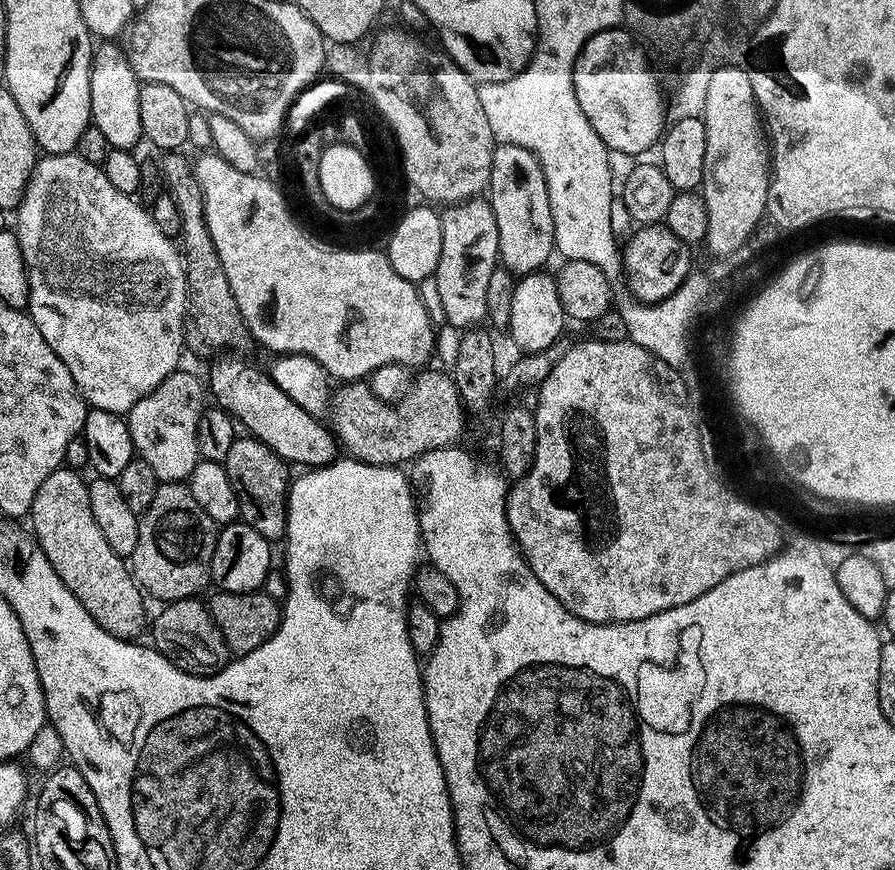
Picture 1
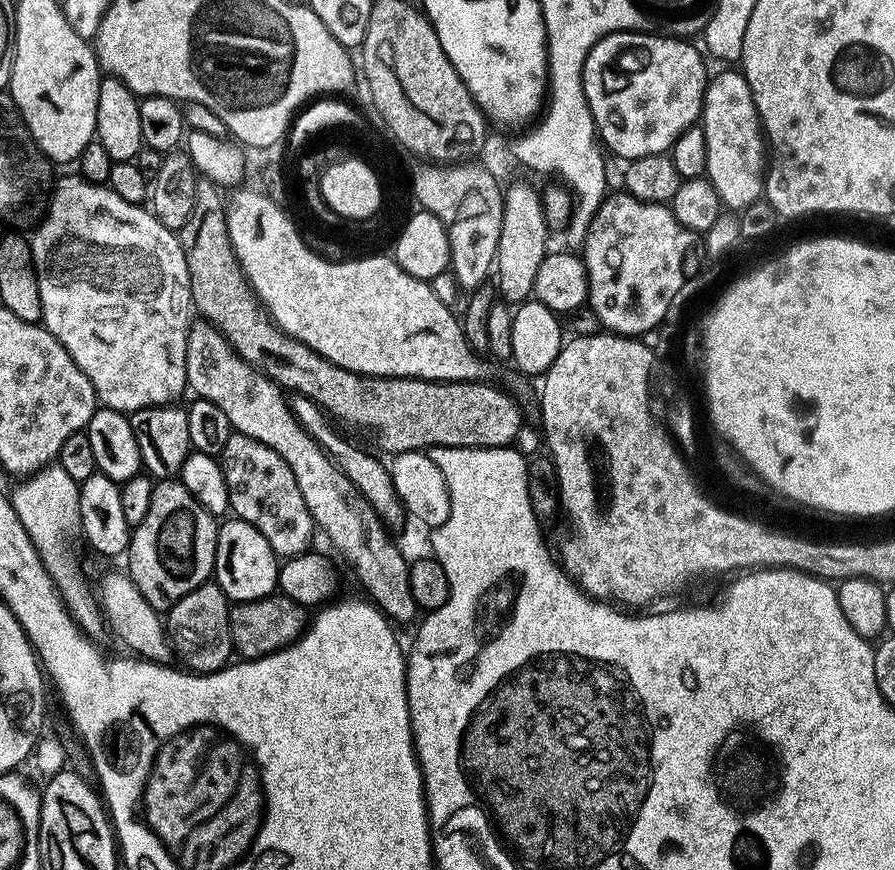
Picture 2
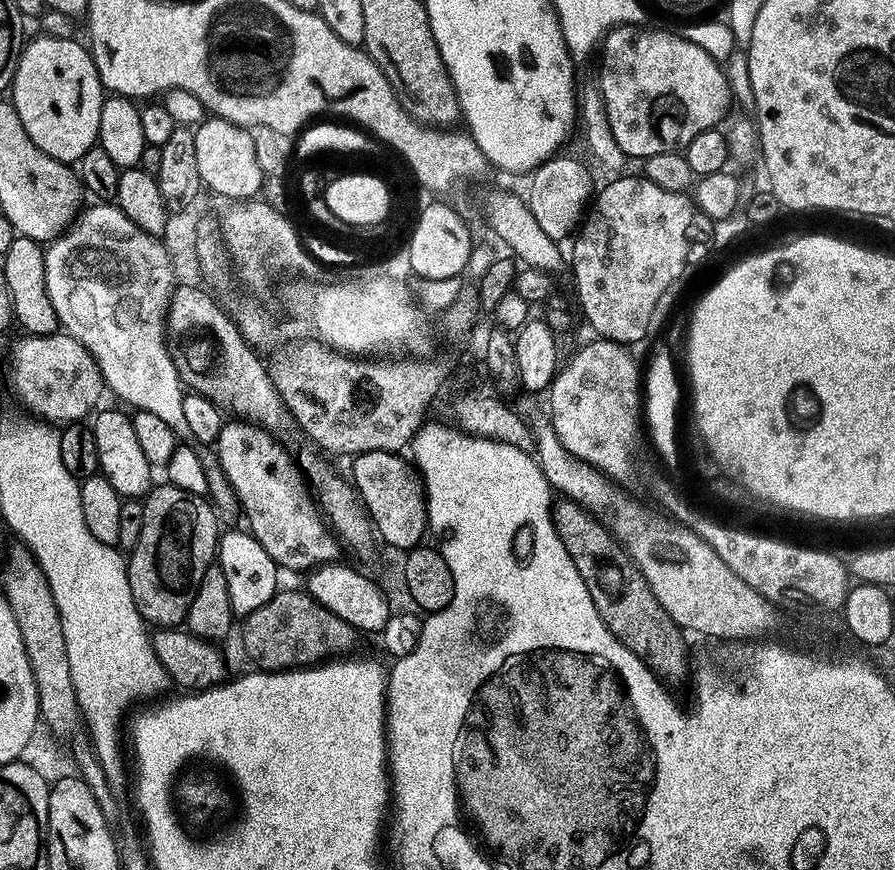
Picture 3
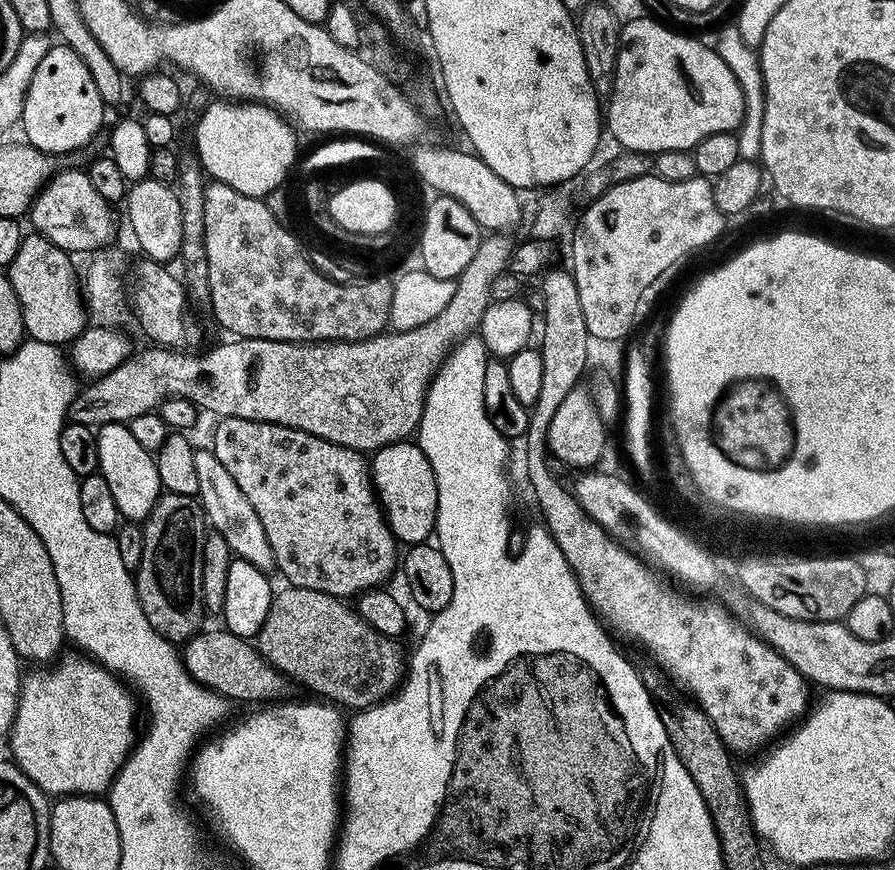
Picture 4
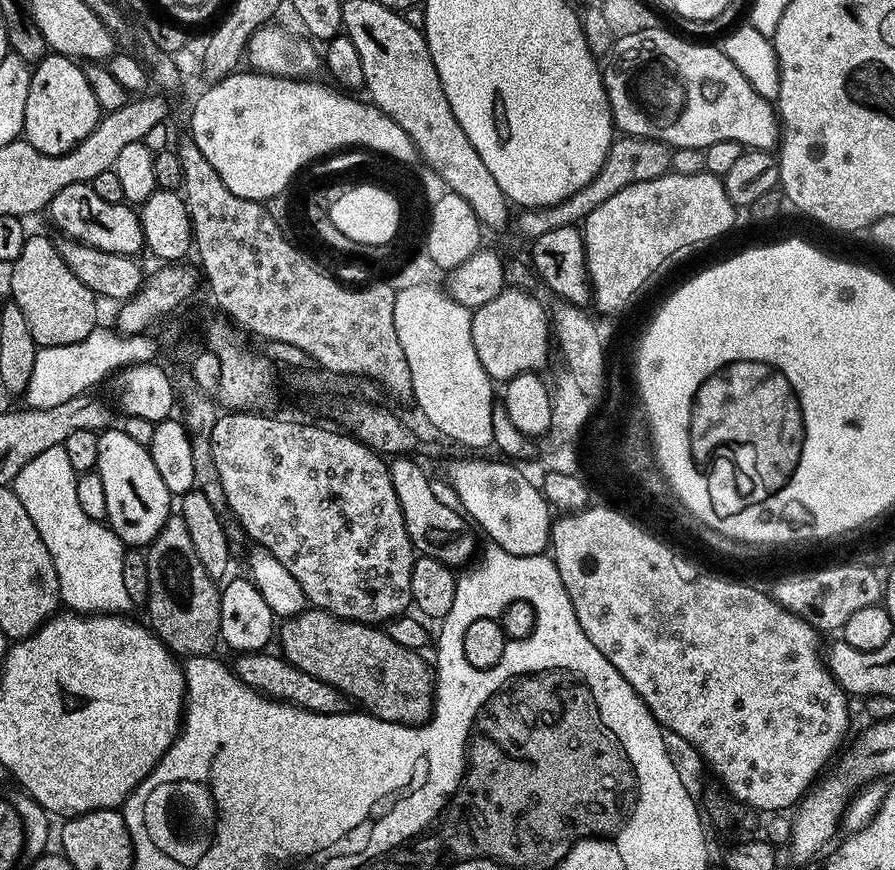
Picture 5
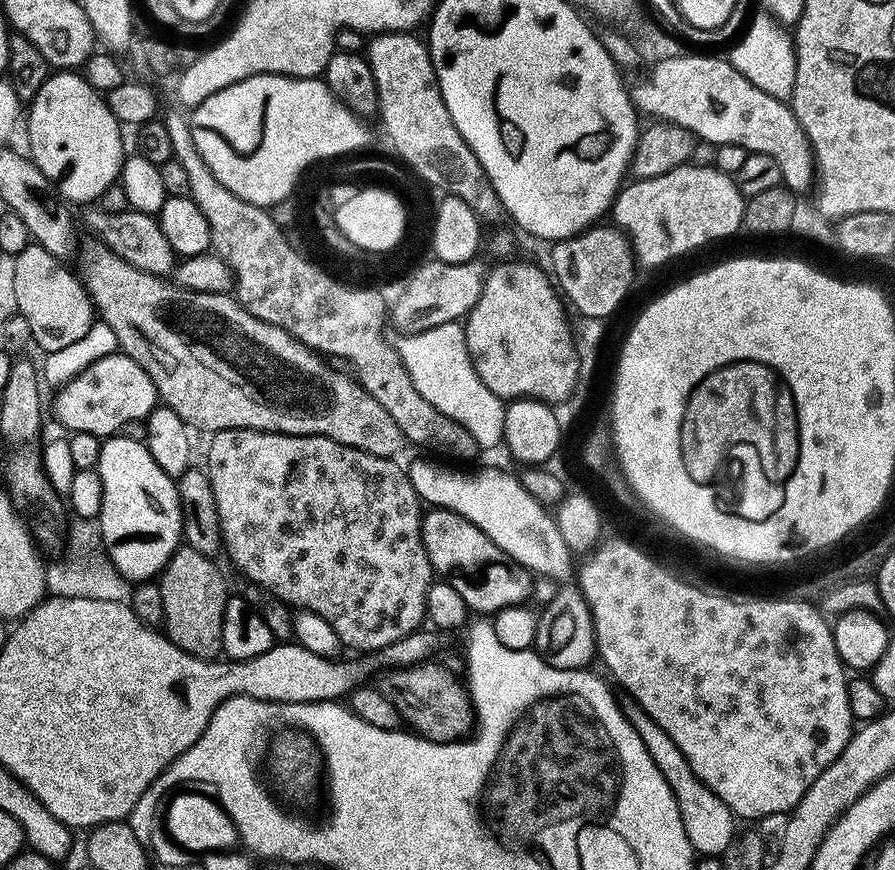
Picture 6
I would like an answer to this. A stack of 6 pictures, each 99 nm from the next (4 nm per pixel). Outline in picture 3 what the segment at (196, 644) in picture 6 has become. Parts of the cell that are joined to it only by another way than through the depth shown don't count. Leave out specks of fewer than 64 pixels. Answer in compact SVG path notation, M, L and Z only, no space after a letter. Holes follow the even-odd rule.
M167 482L159 484L157 483L142 500L142 532L126 560L128 581L134 606L138 606L138 614L145 622L157 629L180 628L188 619L190 602L194 602L194 594L202 582L202 574L213 567L217 559L222 528L216 525L217 509L205 497L195 496Z

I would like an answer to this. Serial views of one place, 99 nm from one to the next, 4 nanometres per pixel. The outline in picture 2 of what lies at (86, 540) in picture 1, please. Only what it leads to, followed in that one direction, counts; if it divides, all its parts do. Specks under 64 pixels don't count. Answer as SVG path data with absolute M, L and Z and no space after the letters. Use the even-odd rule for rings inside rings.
M127 571L108 572L101 578L100 592L98 588L98 603L110 632L112 628L113 634L129 648L125 648L129 653L135 654L139 659L150 660L154 664L168 666L173 663L174 653L172 644L168 641L165 621L162 619L161 613L156 612L154 606L150 606L150 602L146 602L146 598L142 598L142 590L138 590L138 586L134 586Z

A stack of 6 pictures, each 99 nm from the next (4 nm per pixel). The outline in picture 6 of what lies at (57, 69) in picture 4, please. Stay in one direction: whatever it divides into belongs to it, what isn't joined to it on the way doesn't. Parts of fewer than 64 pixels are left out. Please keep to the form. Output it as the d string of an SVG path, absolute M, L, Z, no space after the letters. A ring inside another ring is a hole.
M53 71L32 100L26 112L26 118L27 114L29 148L27 151L30 153L30 158L42 170L45 178L54 182L59 195L65 201L73 205L74 203L84 204L83 206L91 205L99 201L100 196L109 186L119 181L120 169L126 159L124 144L120 141L122 125L108 109L107 99L97 92L94 86L90 86L90 82L84 79L79 71Z

